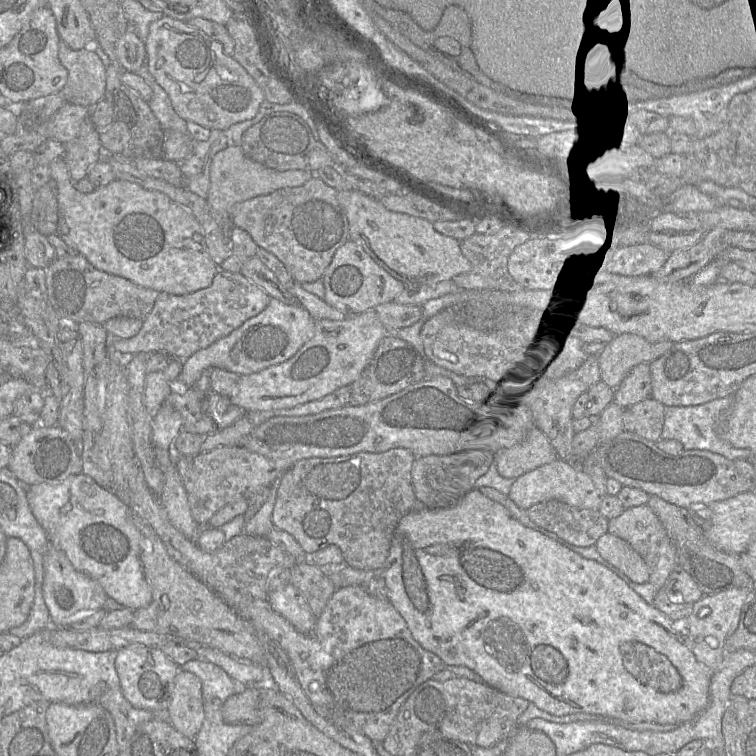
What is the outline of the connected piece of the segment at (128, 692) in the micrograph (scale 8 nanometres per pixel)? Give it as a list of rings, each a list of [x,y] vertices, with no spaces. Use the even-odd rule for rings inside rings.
[[[132,644],[117,650],[115,669],[122,693],[134,708],[160,711],[168,707],[174,678],[181,668],[159,648]]]

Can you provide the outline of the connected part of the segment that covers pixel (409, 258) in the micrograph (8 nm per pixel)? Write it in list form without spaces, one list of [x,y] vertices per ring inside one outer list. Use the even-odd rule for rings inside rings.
[[[357,190],[338,191],[337,200],[349,224],[349,239],[361,245],[381,268],[405,285],[435,285],[442,281],[452,281],[455,276],[471,270],[471,263],[462,254],[460,242],[438,233],[433,223],[408,214],[389,211],[379,199]]]

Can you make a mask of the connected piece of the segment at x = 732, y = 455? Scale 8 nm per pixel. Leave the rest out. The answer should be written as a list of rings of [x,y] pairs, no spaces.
[[[729,395],[698,405],[665,407],[661,439],[677,440],[686,450],[708,450],[713,453],[722,455],[731,461],[736,459],[749,460],[749,450],[736,448],[728,442],[720,439],[715,433],[716,421],[722,412],[731,408],[733,400],[733,395]]]

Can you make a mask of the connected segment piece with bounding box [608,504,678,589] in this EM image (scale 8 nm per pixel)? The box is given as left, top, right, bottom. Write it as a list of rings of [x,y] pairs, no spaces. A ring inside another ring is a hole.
[[[647,505],[627,508],[623,513],[608,521],[608,532],[625,540],[640,554],[649,568],[649,582],[656,588],[664,588],[664,585],[677,565],[677,555],[668,534],[659,518]]]

